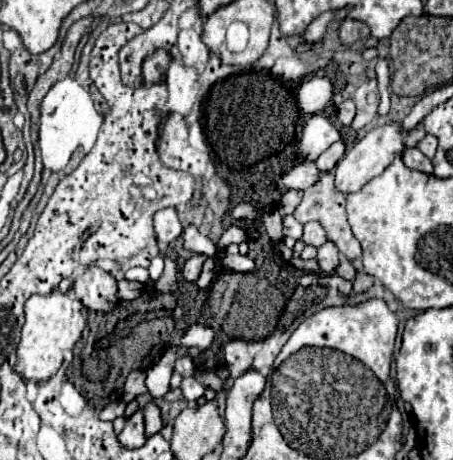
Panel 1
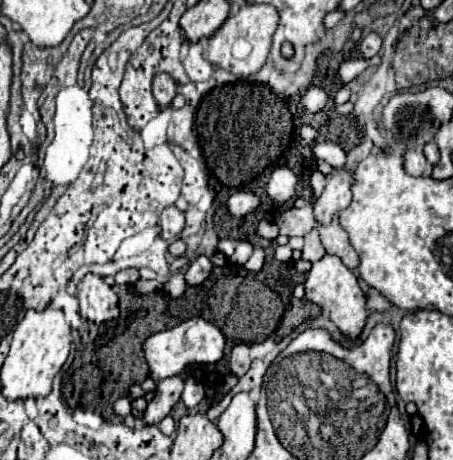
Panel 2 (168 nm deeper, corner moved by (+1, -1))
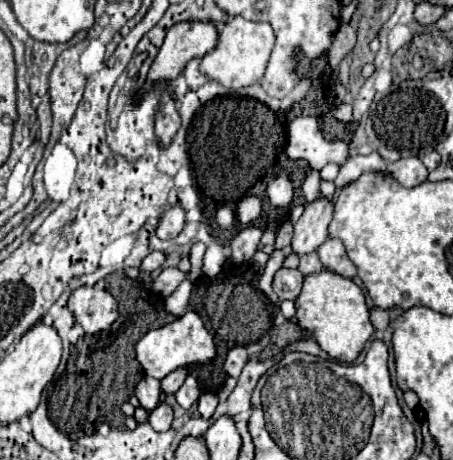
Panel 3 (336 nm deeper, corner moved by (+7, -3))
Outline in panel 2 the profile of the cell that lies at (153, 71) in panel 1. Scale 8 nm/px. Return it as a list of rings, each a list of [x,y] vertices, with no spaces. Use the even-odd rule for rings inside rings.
[[[166,72],[156,74],[152,80],[152,94],[154,94],[160,108],[170,106],[172,98],[176,96],[176,82],[172,80],[172,76]]]

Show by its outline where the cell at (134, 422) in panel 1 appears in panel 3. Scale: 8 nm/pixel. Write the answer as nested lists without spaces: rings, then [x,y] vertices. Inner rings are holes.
[[[188,366],[176,368],[174,372],[170,372],[170,374],[162,380],[162,392],[166,392],[166,394],[174,394],[174,392],[182,386],[182,382],[184,382],[186,376],[188,376]]]

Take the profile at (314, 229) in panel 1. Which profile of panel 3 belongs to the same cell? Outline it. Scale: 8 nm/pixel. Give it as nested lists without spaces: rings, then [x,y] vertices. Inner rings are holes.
[[[312,252],[312,254],[308,254],[308,256],[300,256],[300,266],[298,266],[298,270],[300,270],[304,276],[320,272],[320,270],[322,270],[322,264],[320,264],[318,254]]]

